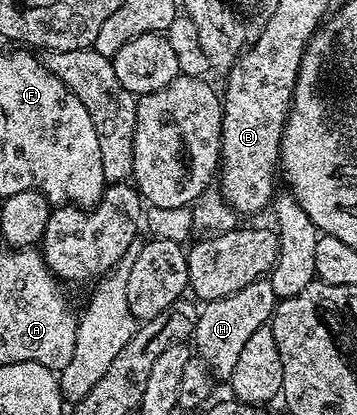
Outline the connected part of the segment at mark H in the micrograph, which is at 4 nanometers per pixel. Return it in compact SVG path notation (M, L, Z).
M263 278L244 286L244 290L236 290L236 294L228 294L228 298L208 300L201 305L192 344L197 355L219 381L229 381L232 370L236 370L236 362L240 359L244 342L248 342L254 331L269 325L278 301L269 279Z

